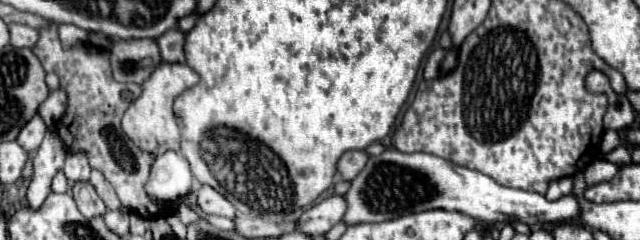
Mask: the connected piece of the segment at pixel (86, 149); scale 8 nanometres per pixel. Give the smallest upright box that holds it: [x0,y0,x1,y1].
[33,23,163,219]

